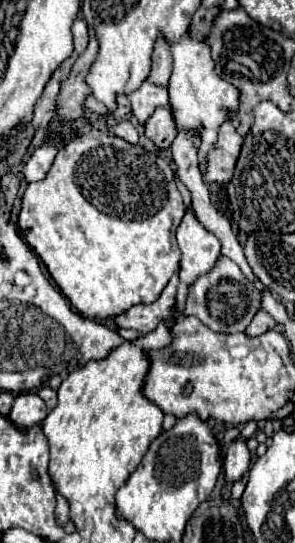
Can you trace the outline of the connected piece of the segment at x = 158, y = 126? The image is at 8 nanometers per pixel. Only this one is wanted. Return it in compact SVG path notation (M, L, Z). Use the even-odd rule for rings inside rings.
M157 108L147 118L143 128L145 128L145 136L149 140L153 140L153 144L163 148L163 150L167 150L171 146L171 142L175 140L175 136L177 136L177 128L175 128L171 112L167 108Z

